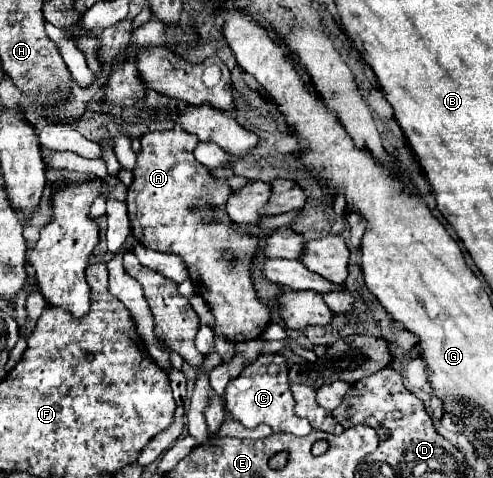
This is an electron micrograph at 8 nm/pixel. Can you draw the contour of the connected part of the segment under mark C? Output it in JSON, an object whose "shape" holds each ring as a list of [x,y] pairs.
{"shape":[[[261,355],[257,361],[251,361],[245,365],[241,374],[231,381],[225,389],[225,401],[227,401],[227,411],[233,415],[233,419],[241,421],[247,429],[257,427],[259,423],[267,423],[273,431],[283,431],[283,433],[293,433],[293,435],[309,435],[311,425],[297,417],[294,413],[295,401],[289,389],[289,379],[287,379],[287,361],[281,355]]]}

